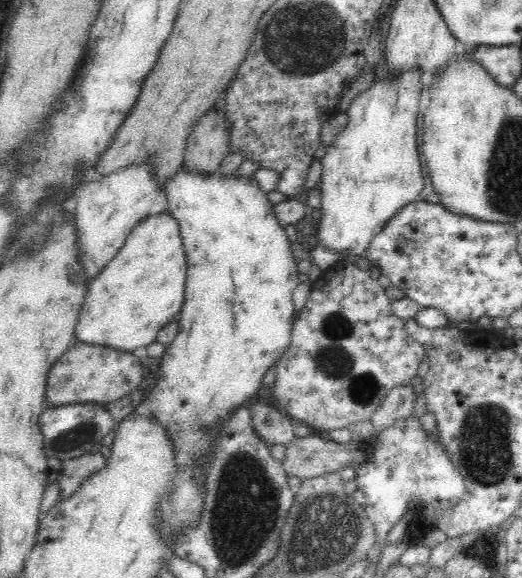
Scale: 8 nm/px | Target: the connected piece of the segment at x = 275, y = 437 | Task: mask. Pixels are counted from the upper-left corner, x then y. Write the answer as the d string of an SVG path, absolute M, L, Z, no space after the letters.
M267 403L250 404L248 411L251 416L251 428L253 432L267 444L290 444L296 438L293 427L295 421L289 420L277 407L271 407Z

